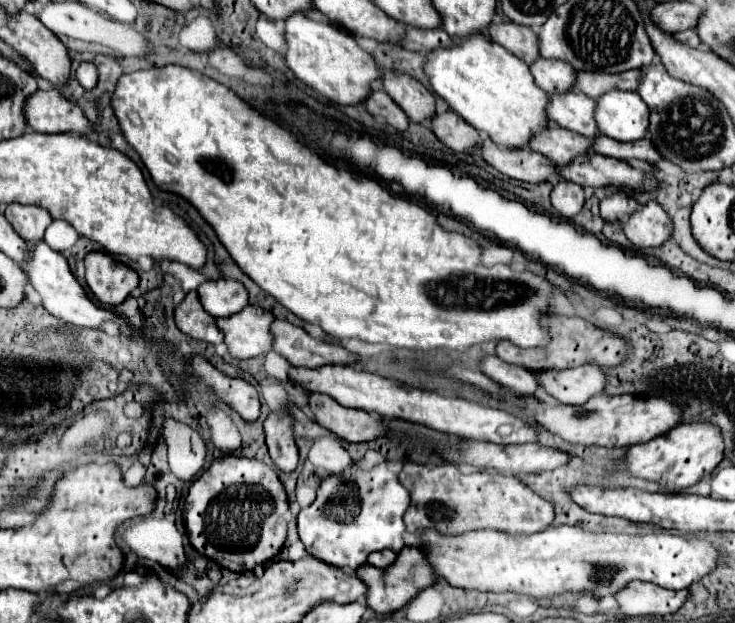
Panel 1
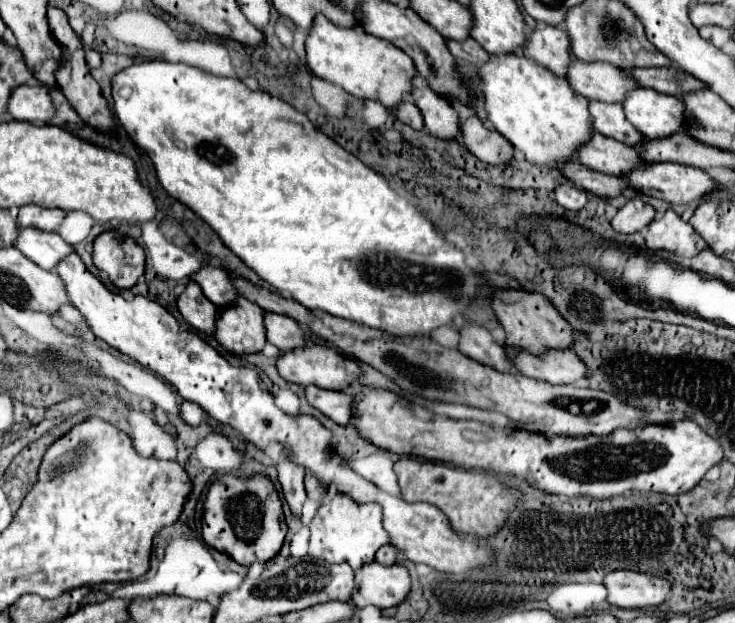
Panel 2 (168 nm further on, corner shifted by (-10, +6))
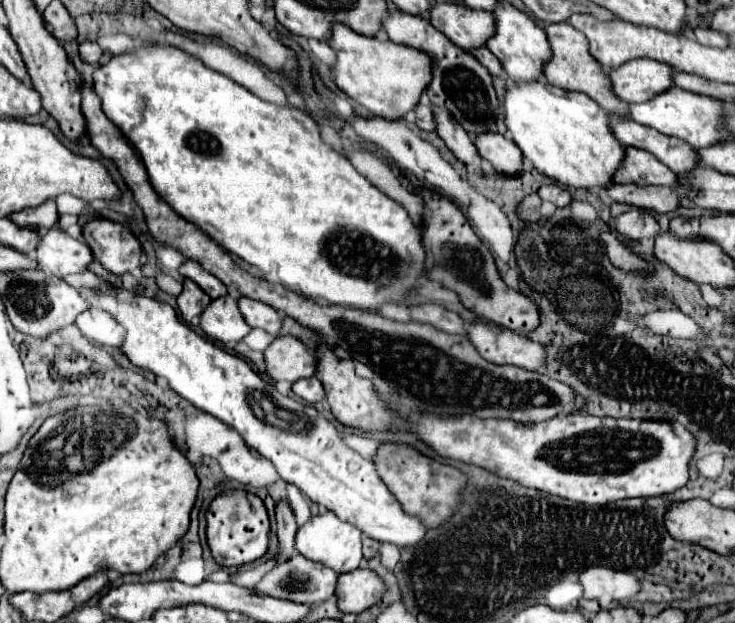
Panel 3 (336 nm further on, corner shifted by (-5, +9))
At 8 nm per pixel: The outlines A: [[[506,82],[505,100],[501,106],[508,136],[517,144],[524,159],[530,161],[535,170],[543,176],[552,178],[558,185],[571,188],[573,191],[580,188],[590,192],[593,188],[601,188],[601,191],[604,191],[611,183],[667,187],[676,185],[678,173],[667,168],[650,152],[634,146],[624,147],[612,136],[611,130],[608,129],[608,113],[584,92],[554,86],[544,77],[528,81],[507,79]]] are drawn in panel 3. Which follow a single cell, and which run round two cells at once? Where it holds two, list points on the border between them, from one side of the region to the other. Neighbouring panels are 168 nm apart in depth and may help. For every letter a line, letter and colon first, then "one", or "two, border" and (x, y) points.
A: two, border (624, 147), (623, 157), (611, 177), (614, 182)

